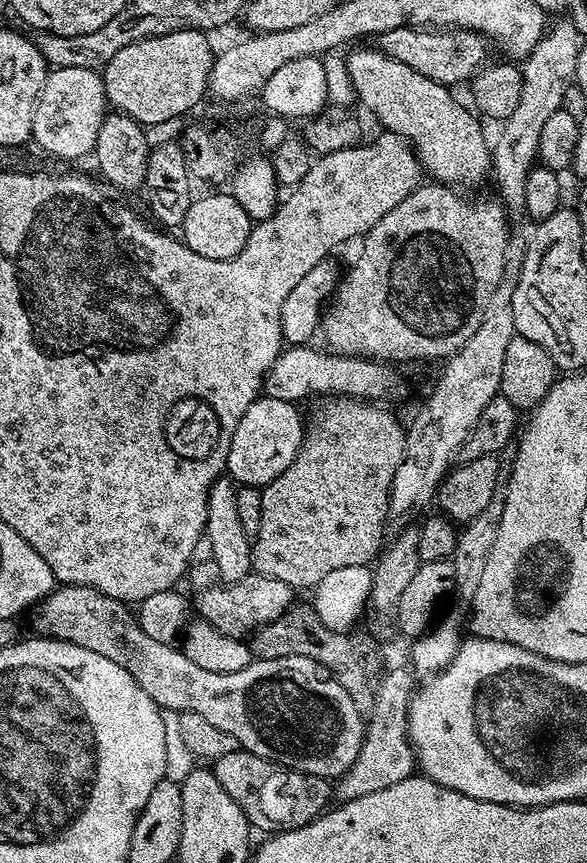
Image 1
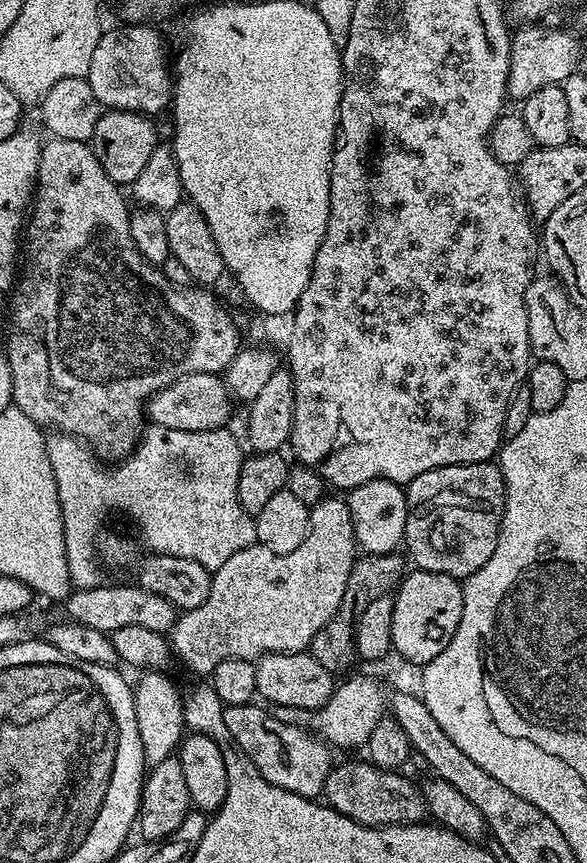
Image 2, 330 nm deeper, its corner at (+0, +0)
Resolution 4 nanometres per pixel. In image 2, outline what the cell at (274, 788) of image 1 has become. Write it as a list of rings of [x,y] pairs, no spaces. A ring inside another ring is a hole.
[[[367,759],[337,763],[326,778],[322,796],[329,808],[359,824],[385,828],[395,824],[418,824],[428,816],[423,791],[400,770],[375,768]]]

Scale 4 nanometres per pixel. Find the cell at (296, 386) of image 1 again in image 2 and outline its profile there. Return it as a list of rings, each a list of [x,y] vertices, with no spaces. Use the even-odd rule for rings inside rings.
[[[191,372],[158,390],[146,402],[146,416],[155,427],[166,430],[214,430],[225,427],[232,416],[233,397],[215,372]]]

